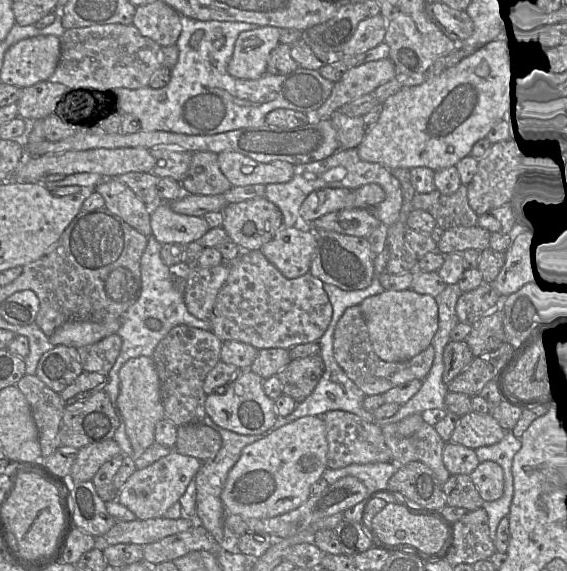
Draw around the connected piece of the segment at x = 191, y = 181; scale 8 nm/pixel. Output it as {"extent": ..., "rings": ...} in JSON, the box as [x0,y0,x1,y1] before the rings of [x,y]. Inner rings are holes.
{"extent":[181,153,233,195],"rings":[[[193,153],[187,176],[181,181],[183,193],[195,195],[219,195],[233,186],[219,168],[218,154]]]}

